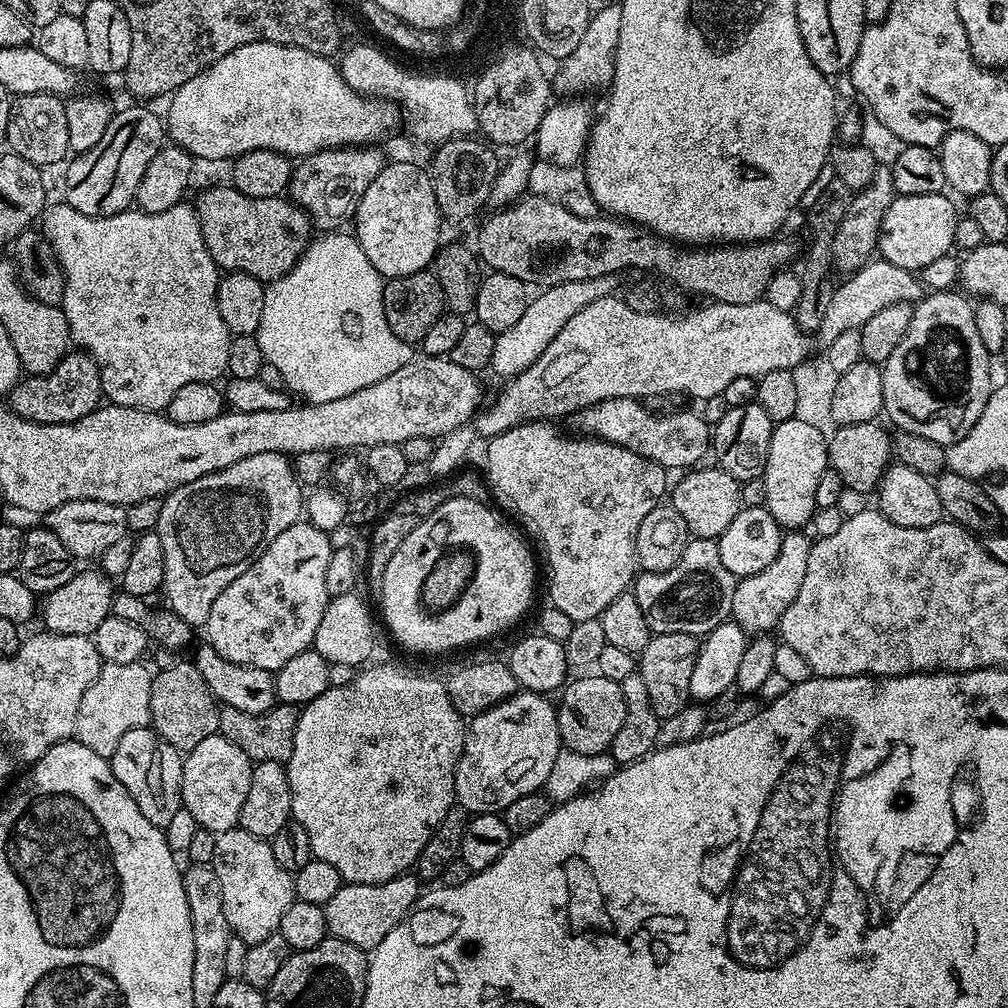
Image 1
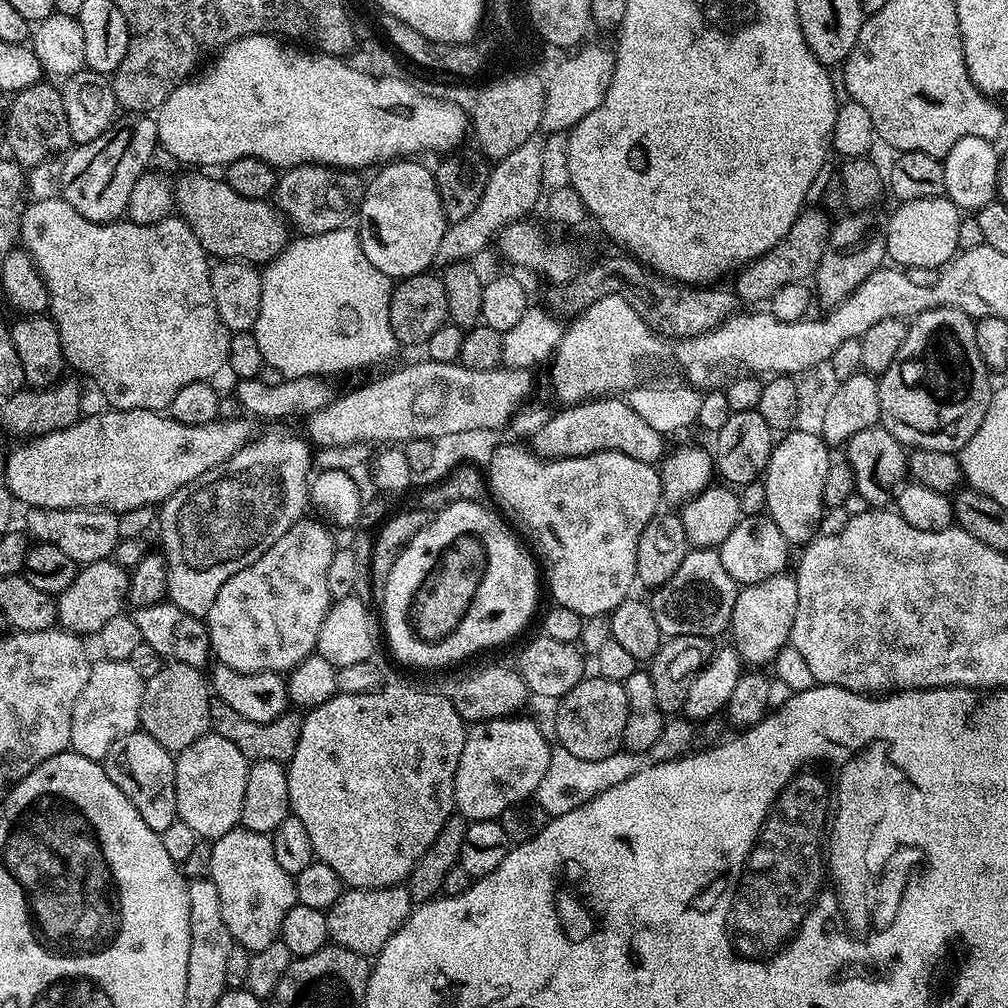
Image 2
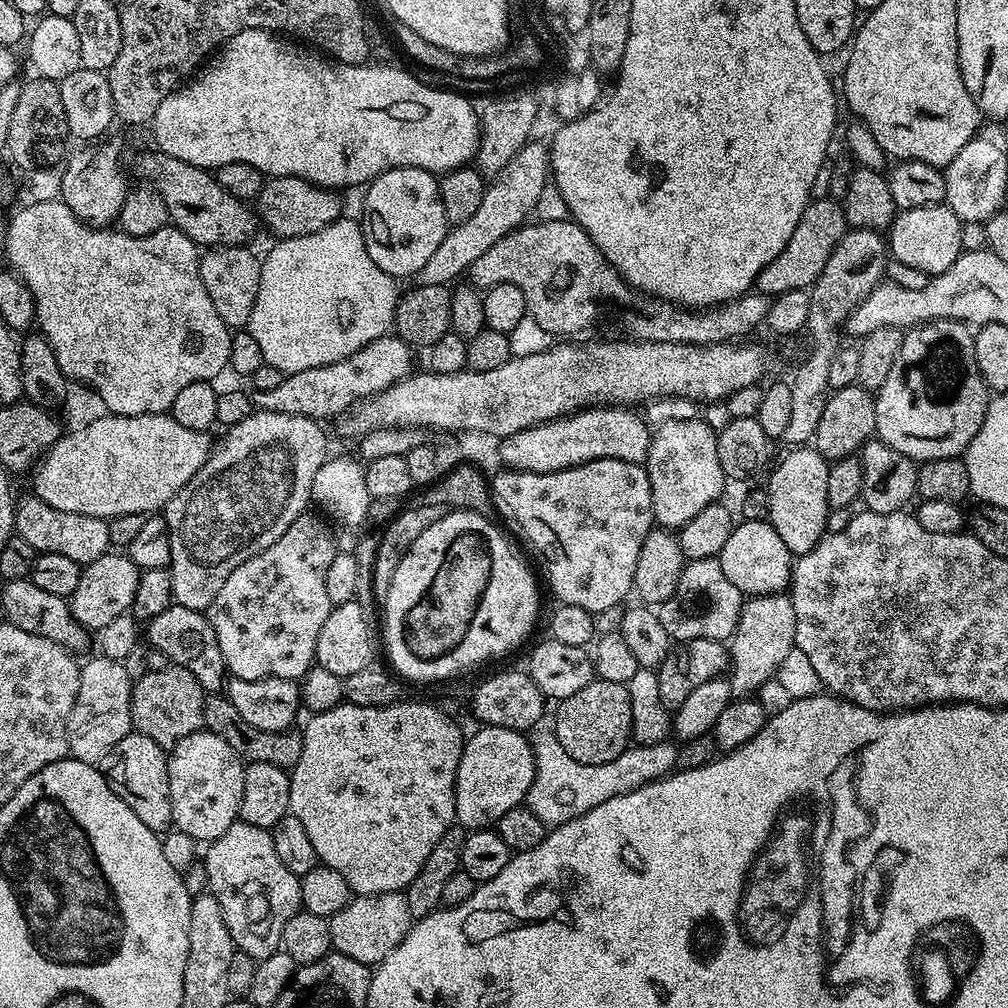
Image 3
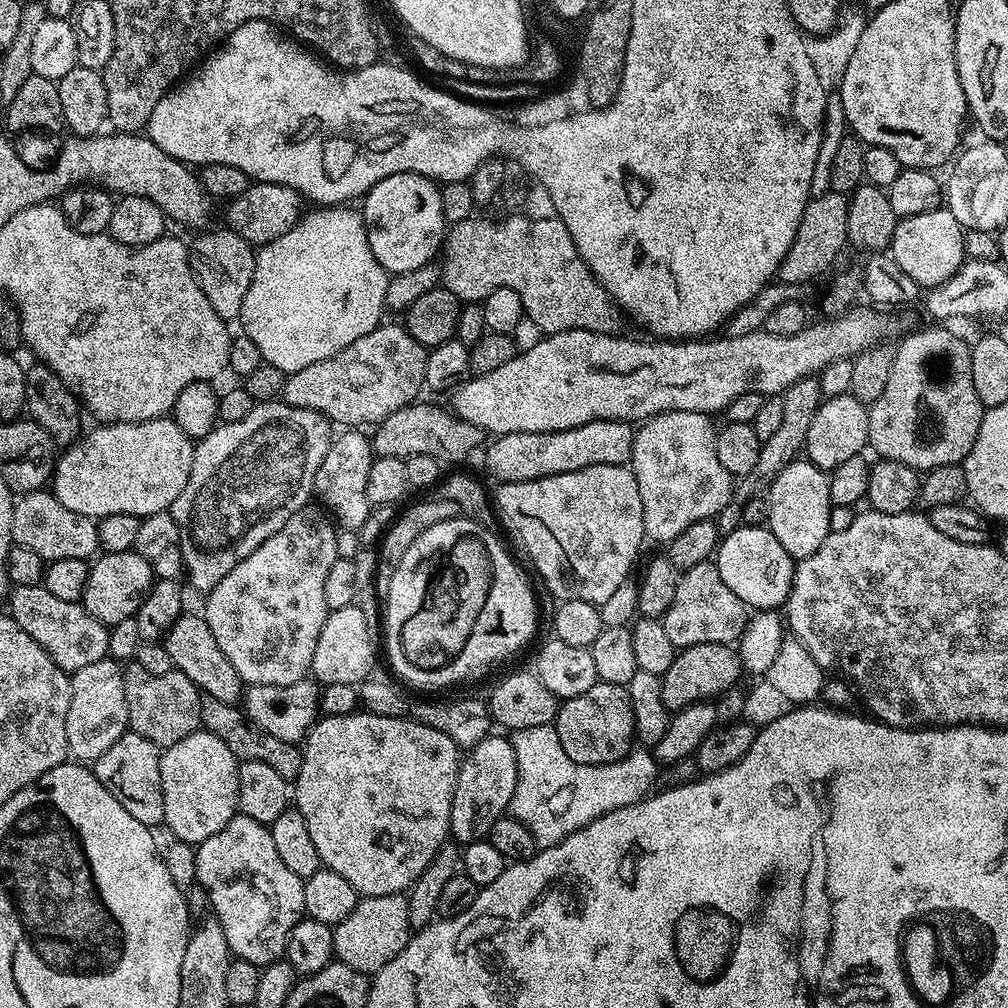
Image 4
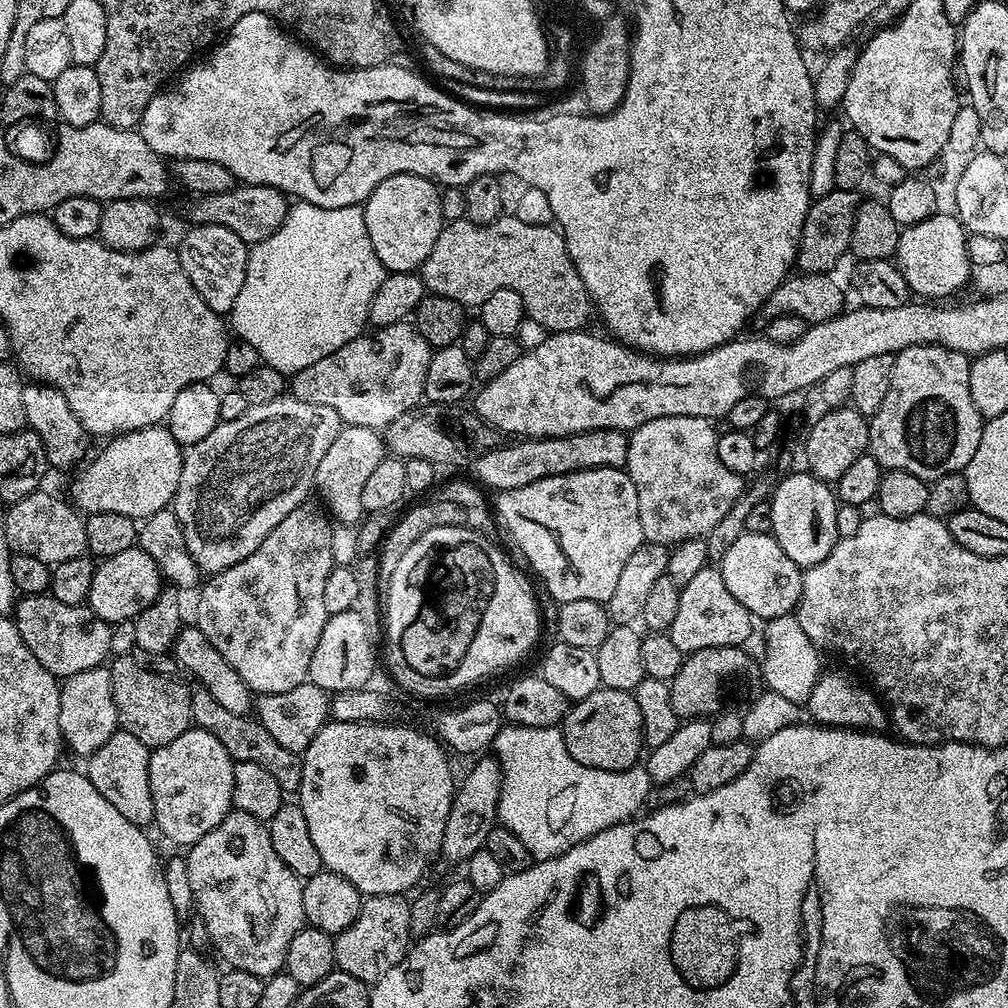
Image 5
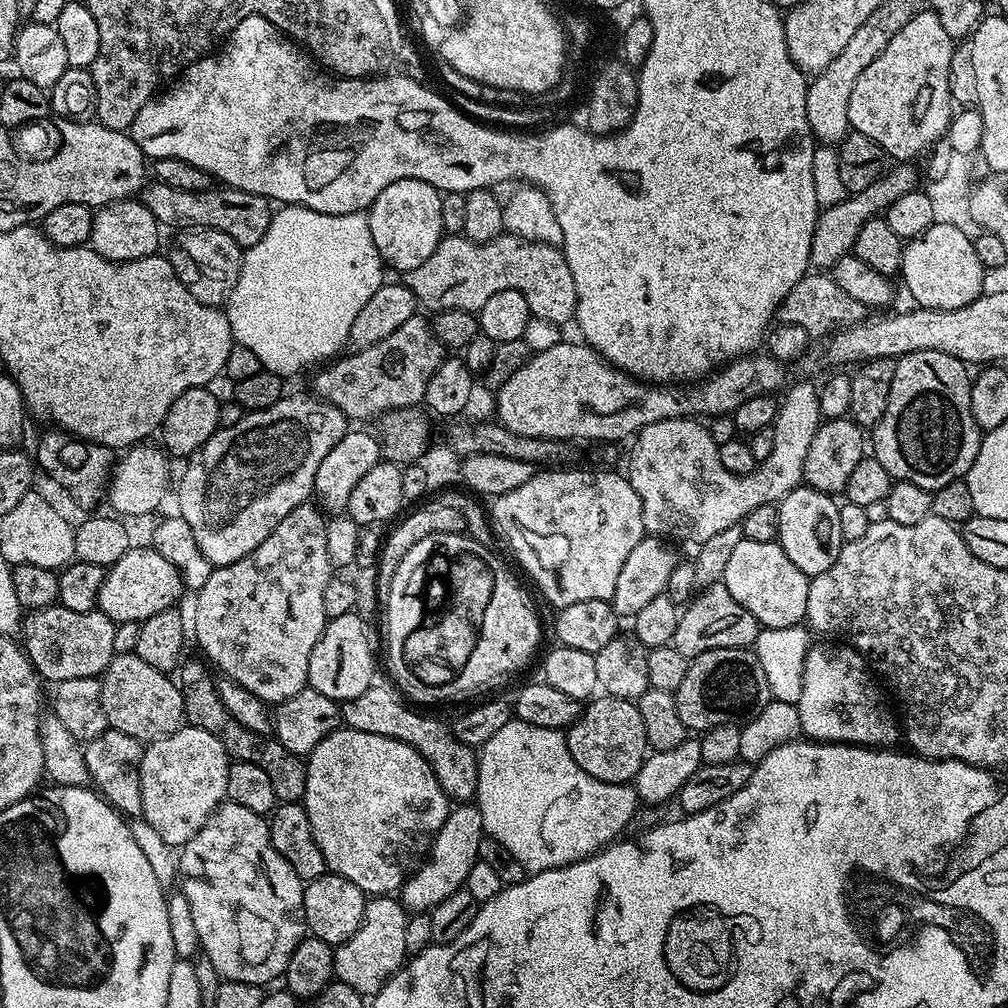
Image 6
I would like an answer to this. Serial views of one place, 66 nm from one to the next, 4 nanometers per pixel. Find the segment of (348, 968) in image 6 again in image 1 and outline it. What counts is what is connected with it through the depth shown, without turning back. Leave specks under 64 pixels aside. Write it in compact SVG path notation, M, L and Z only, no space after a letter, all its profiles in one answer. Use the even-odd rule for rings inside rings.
M412 874L395 876L377 884L341 883L338 894L334 894L334 898L322 906L326 914L328 935L365 950L377 948L382 938L386 938L386 934L390 934L390 930L394 930L394 926L401 924L405 916L413 911L421 895L421 881Z

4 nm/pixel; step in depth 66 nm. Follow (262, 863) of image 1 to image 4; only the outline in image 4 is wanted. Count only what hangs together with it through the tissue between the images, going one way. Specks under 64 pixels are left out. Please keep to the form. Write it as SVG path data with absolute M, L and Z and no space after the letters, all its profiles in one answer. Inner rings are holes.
M237 814L233 816L218 834L206 838L195 849L197 860L196 879L199 887L204 887L208 900L212 903L211 915L222 926L226 934L228 951L235 959L245 960L257 966L267 966L285 955L290 930L304 915L304 880L289 870L278 858L274 846L272 829L267 824L254 822L254 818Z

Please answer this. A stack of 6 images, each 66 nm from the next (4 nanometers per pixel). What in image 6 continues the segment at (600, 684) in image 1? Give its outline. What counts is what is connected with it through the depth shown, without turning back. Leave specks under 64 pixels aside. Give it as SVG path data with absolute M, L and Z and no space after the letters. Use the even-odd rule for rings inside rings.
M605 695L593 699L581 711L579 720L567 729L566 735L574 762L578 762L578 766L586 770L590 778L607 784L624 786L635 781L638 770L642 770L644 761L650 755L646 726L642 726L642 714L631 700Z

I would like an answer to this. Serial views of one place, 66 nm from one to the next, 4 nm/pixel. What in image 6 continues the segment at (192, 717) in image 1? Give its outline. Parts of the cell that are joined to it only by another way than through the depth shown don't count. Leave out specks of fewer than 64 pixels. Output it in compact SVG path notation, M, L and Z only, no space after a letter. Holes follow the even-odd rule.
M122 652L112 657L106 670L99 677L102 694L102 712L106 714L108 727L141 742L161 740L174 734L185 723L184 699L180 693L179 683L169 673L159 672L150 662L142 662L135 652Z

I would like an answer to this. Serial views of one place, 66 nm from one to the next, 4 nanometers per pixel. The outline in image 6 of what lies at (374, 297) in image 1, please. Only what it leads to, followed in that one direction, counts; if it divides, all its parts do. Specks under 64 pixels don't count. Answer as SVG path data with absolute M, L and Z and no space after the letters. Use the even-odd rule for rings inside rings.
M299 206L277 207L272 213L272 221L266 234L262 234L262 238L258 238L258 242L254 242L254 246L243 253L238 282L234 282L234 290L226 305L232 339L235 343L246 346L246 350L254 350L254 354L258 354L258 362L263 371L273 372L285 378L291 378L295 372L302 371L307 364L312 364L315 360L331 361L337 354L345 351L346 345L349 343L348 335L351 332L351 326L354 325L354 318L361 313L362 306L366 305L366 302L373 297L380 285L385 283L384 272L386 273L386 265L378 254L378 246L374 246L374 234L370 234L370 222L364 212L331 216Z

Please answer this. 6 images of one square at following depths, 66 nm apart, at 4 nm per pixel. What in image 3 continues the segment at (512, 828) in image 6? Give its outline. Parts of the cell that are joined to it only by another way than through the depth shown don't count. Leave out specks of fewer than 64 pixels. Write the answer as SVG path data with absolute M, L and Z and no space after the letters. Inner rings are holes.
M555 735L540 736L532 744L536 773L526 797L526 806L546 826L570 822L610 798L641 788L652 780L663 780L677 767L675 746L672 742L629 746L614 758L614 762L583 764L562 750L562 742L558 742Z

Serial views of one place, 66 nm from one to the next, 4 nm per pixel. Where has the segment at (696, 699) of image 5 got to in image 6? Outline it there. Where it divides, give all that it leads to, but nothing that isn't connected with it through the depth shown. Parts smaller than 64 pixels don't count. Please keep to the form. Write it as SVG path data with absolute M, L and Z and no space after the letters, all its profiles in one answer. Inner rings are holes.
M719 648L698 654L689 663L686 678L682 678L682 686L678 686L674 695L678 718L682 718L692 734L753 720L773 700L766 673L762 671L755 651L747 648Z

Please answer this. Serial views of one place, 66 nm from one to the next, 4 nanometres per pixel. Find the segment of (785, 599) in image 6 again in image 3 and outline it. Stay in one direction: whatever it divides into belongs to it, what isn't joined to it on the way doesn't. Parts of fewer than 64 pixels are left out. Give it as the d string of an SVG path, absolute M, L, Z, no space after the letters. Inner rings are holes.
M746 520L733 527L726 546L719 557L722 571L734 586L745 596L775 596L783 593L792 583L792 551L778 538L778 530L767 520Z

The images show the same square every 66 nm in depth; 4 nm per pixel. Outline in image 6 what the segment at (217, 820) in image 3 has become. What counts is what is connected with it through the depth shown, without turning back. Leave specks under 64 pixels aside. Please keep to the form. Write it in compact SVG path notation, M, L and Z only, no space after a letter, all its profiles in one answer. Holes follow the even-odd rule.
M181 726L166 738L151 741L144 748L140 763L142 819L154 826L168 844L183 846L225 803L229 763L230 757L222 742L201 728Z

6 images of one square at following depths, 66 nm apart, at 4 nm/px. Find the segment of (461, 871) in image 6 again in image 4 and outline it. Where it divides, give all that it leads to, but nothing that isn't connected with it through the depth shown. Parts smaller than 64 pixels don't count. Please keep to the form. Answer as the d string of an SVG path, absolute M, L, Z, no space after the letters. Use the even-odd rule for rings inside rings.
M489 734L463 757L450 810L450 836L461 845L487 837L490 826L509 811L514 786L518 786L518 762L507 735Z

